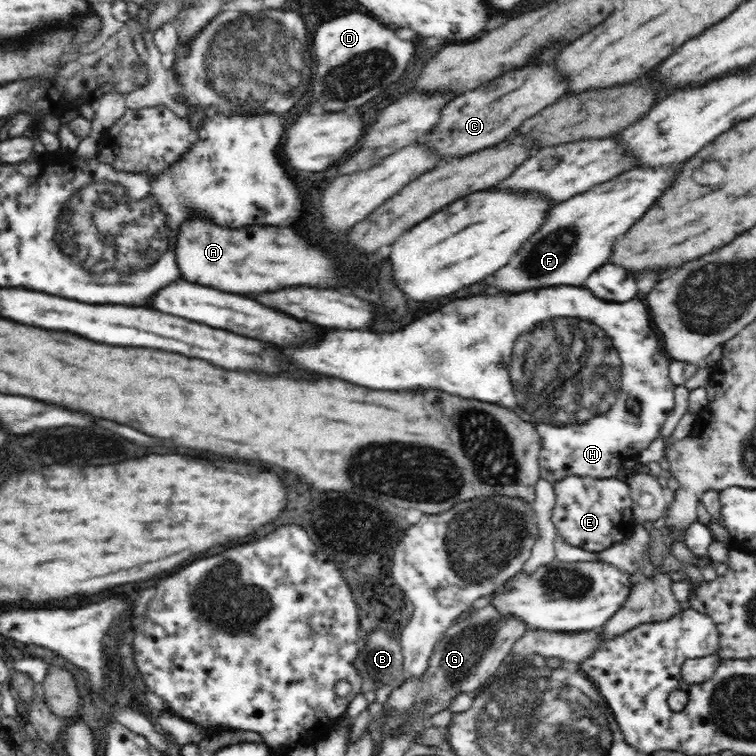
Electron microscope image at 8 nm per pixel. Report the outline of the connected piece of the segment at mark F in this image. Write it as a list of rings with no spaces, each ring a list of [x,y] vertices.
[[[671,164],[658,170],[630,169],[597,184],[583,195],[554,204],[540,228],[513,253],[508,264],[490,275],[492,286],[506,293],[562,284],[580,286],[596,268],[606,264],[612,242],[632,226],[632,220],[638,220],[648,210],[648,204],[652,204],[676,176],[678,166]]]

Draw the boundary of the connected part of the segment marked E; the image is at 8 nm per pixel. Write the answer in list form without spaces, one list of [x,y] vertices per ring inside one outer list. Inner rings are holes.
[[[570,475],[553,482],[556,504],[552,510],[552,525],[558,537],[571,546],[600,553],[612,544],[620,544],[633,530],[633,501],[627,481],[617,477],[598,479]]]

